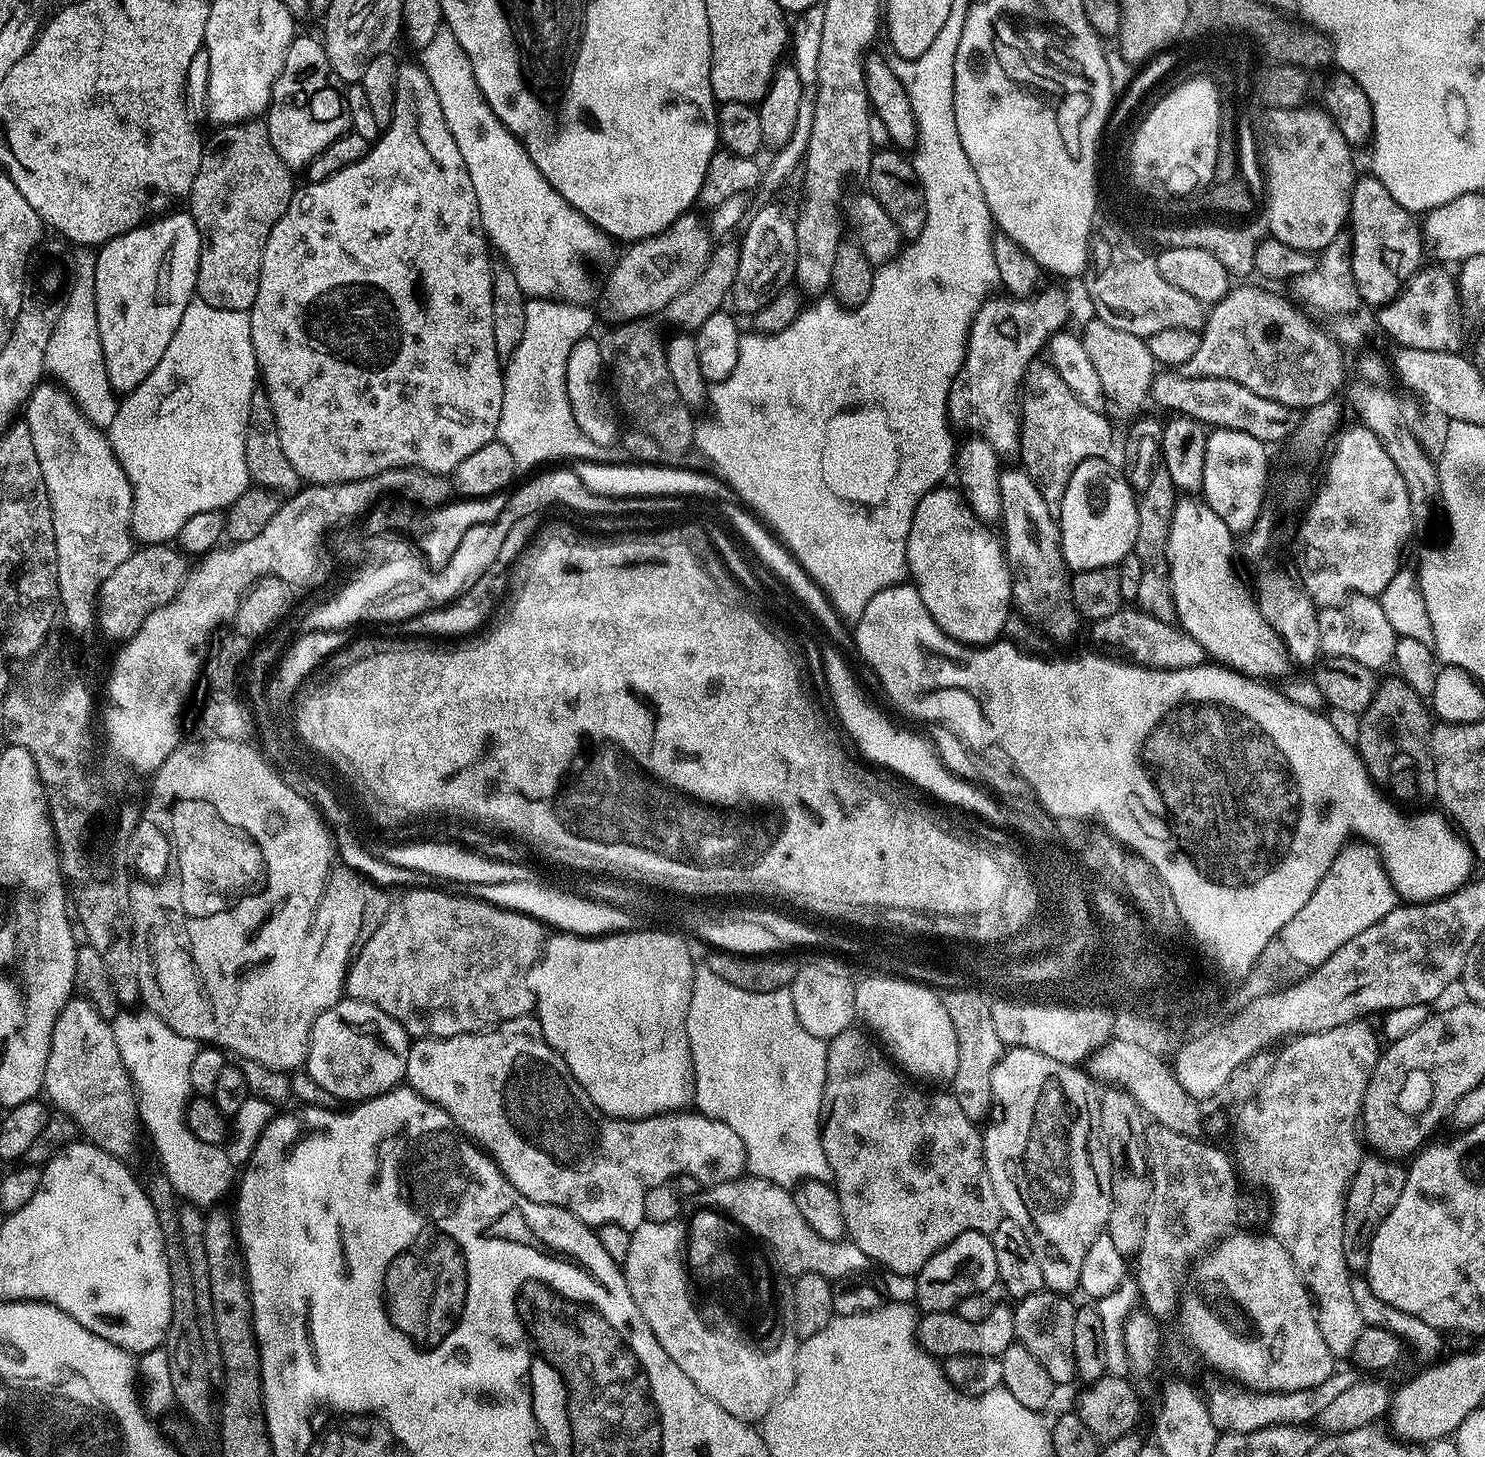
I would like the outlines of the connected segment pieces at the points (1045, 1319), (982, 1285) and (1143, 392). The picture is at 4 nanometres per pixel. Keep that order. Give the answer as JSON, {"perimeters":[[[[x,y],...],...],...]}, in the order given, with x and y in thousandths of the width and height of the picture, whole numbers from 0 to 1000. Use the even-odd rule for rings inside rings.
{"perimeters":[[[[702,886],[689,890],[687,896],[684,896],[681,904],[684,920],[704,940],[707,943],[709,951],[723,949],[725,947],[725,938],[723,938],[723,905],[725,896],[721,895],[719,889]]],[[[661,846],[645,847],[642,852],[634,855],[624,869],[617,874],[617,892],[622,900],[640,901],[651,891],[657,887],[665,887],[665,884],[671,883],[672,866],[669,863],[669,855],[667,850]],[[620,895],[620,896],[620,896]]],[[[737,218],[733,220],[727,231],[731,243],[733,244],[734,248],[739,256],[745,282],[750,288],[752,287],[760,289],[770,282],[768,280],[774,274],[776,261],[778,256],[778,247],[770,231],[751,226],[746,222]]]]}

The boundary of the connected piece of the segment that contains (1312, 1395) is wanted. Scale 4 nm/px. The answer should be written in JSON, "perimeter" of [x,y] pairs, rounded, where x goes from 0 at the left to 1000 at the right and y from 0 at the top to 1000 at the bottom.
{"perimeter":[[[900,940],[898,941],[896,946],[893,946],[893,949],[884,953],[877,953],[873,955],[848,955],[845,953],[840,953],[835,949],[822,950],[820,953],[812,955],[815,976],[818,976],[820,984],[844,983],[861,977],[881,978],[891,973],[893,965],[896,965],[896,962],[898,962],[898,960],[901,960],[901,957],[904,957],[904,954],[909,952],[911,946],[911,942]]]}

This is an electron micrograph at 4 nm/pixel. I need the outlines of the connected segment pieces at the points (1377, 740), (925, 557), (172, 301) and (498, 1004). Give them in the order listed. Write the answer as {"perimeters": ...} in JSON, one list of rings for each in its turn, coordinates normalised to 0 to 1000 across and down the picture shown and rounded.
{"perimeters":[[[[930,466],[927,478],[922,486],[916,491],[916,503],[912,509],[916,521],[919,522],[924,537],[934,545],[938,550],[945,552],[956,552],[958,549],[968,548],[968,537],[967,536],[966,520],[964,519],[964,503],[966,491],[960,482],[960,478],[952,474],[945,466]]],[[[634,334],[624,338],[615,350],[610,375],[611,395],[626,423],[629,424],[629,427],[632,427],[632,430],[638,437],[646,442],[670,442],[676,437],[676,430],[682,417],[682,391],[677,381],[677,374],[674,369],[671,366],[671,369],[665,363],[667,362],[657,354],[655,348],[649,344],[648,340],[643,334],[638,334]]],[[[126,145],[118,146],[108,148],[85,161],[77,163],[64,174],[63,199],[66,229],[73,261],[79,270],[88,270],[98,262],[98,259],[101,259],[101,254],[109,248],[109,243],[112,243],[112,237],[114,237],[114,232],[117,232],[117,226],[120,226],[120,221],[123,221],[123,216],[125,216],[125,210],[131,205],[135,179],[135,161],[133,155]]],[[[278,609],[273,612],[271,613],[273,615],[270,618],[267,617],[264,623],[258,627],[259,632],[251,638],[251,643],[248,646],[246,644],[242,649],[238,658],[235,661],[234,671],[232,673],[232,681],[236,686],[251,689],[255,690],[255,693],[263,696],[263,699],[269,701],[277,712],[296,712],[297,711],[310,711],[312,708],[327,708],[343,699],[356,697],[360,692],[360,682],[358,677],[356,676],[356,669],[358,664],[363,660],[368,644],[367,635],[360,631],[359,629],[344,626],[335,623],[335,620],[320,618],[319,615],[314,614],[306,615],[304,612],[296,612],[295,610],[291,609]]]]}

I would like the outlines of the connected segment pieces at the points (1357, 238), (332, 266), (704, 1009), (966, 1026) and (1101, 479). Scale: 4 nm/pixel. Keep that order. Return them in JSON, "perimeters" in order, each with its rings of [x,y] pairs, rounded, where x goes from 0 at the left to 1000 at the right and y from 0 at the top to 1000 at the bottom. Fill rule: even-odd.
{"perimeters":[[[[923,119],[916,120],[910,128],[908,142],[907,156],[910,156],[910,188],[914,202],[919,209],[935,209],[945,195],[957,183],[956,178],[960,176],[957,154],[952,146],[939,139],[936,130]]],[[[267,43],[264,83],[261,88],[257,90],[256,95],[248,101],[248,105],[241,111],[238,111],[238,114],[233,114],[233,117],[228,117],[228,119],[225,119],[217,125],[205,126],[204,128],[200,128],[197,131],[195,141],[193,141],[193,147],[190,147],[190,150],[187,150],[185,158],[182,158],[182,163],[179,163],[179,169],[176,172],[175,190],[174,191],[174,205],[171,205],[171,210],[167,214],[168,232],[172,244],[172,252],[176,259],[176,266],[180,270],[182,279],[185,281],[185,287],[187,292],[187,301],[190,301],[190,310],[193,311],[193,315],[195,316],[195,320],[198,320],[198,323],[201,323],[203,330],[207,332],[232,332],[236,329],[243,329],[244,328],[249,328],[252,325],[257,325],[263,321],[284,321],[290,324],[306,325],[308,317],[311,317],[311,314],[316,314],[316,312],[319,312],[319,309],[325,309],[325,306],[334,302],[335,287],[338,284],[339,253],[338,252],[338,245],[333,237],[333,216],[330,211],[331,207],[331,182],[333,180],[331,177],[329,177],[330,168],[326,157],[323,156],[322,139],[319,136],[319,127],[316,126],[316,119],[314,119],[314,111],[311,111],[311,105],[308,104],[308,97],[306,97],[306,92],[303,92],[303,86],[300,86],[300,78],[298,78],[298,70],[295,70],[295,65],[292,65],[292,59],[290,56],[290,54],[287,54],[287,48],[283,46],[282,43]]],[[[469,661],[467,677],[465,682],[465,690],[462,696],[462,710],[465,715],[465,723],[467,732],[468,760],[473,766],[489,770],[489,773],[492,773],[492,776],[494,776],[494,778],[497,778],[497,781],[500,781],[500,787],[502,787],[506,804],[512,810],[518,810],[531,817],[535,816],[537,813],[543,810],[557,811],[560,808],[560,804],[558,800],[556,792],[554,789],[552,776],[555,763],[558,717],[556,714],[548,712],[548,710],[545,710],[545,707],[543,707],[543,704],[540,704],[540,701],[537,701],[537,696],[535,696],[533,680],[530,678],[521,681],[497,679],[497,677],[492,677],[492,674],[486,674],[486,671],[484,671],[484,668],[481,668],[481,666],[478,666],[476,661]]],[[[642,678],[636,680],[634,686],[645,712],[645,734],[640,743],[640,752],[644,754],[645,759],[648,759],[648,765],[651,765],[651,767],[660,770],[669,757],[667,740],[677,718],[672,712],[672,707],[669,707],[669,696],[663,682],[653,678]]],[[[739,313],[732,315],[719,331],[712,358],[716,384],[723,393],[751,389],[764,378],[766,367],[765,340],[754,321],[747,317]]]]}

